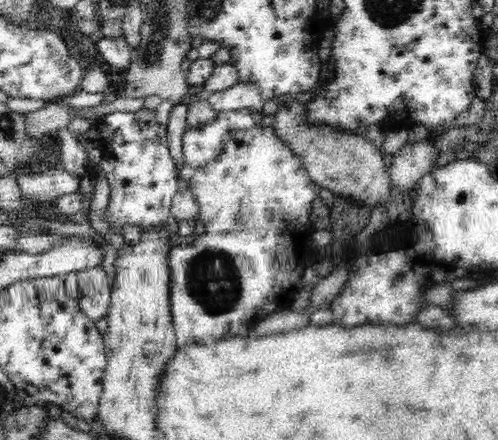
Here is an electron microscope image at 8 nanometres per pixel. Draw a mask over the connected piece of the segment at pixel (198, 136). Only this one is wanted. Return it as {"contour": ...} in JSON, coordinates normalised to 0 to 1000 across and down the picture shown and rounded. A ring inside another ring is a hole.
{"contour":[[[482,248],[436,257],[426,277],[392,293],[371,293],[365,311],[367,357],[378,384],[406,382],[430,364],[472,300],[498,295],[508,284],[514,284],[514,273],[506,268],[502,248]]]}

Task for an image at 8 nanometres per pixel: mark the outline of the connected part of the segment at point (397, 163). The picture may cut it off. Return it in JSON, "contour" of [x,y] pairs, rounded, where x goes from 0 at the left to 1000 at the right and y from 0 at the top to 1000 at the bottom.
{"contour":[[[863,311],[837,325],[819,320],[787,357],[785,416],[799,434],[821,436],[871,382],[882,350]]]}

